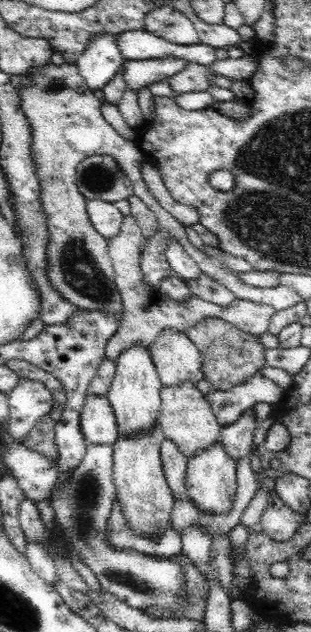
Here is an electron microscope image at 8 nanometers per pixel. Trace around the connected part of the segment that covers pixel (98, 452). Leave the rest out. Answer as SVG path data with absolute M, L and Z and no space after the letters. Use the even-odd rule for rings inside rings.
M91 444L86 446L84 458L79 464L67 470L64 478L55 482L47 501L51 502L57 528L48 530L43 526L43 538L27 542L27 561L43 581L53 585L59 577L56 573L57 560L63 559L72 564L70 558L77 557L79 563L85 563L93 571L99 587L105 593L133 609L143 611L155 607L159 611L167 611L169 616L174 615L190 601L182 564L172 558L147 555L131 548L113 548L107 538L107 521L116 501L113 459L113 446ZM55 529L60 531L60 536L54 536Z

